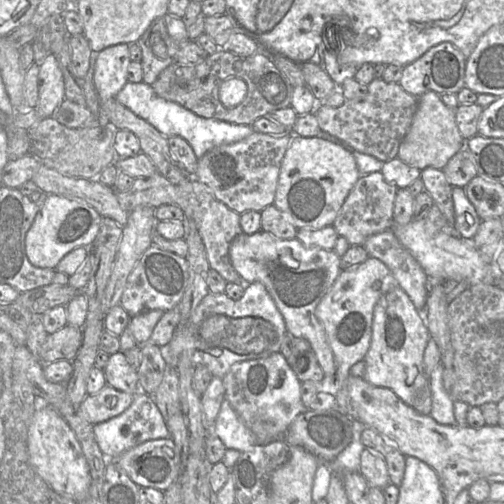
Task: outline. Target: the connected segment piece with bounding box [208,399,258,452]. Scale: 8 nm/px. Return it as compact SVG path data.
M226 399L221 404L215 423L211 429L208 429L209 432L217 435L227 449L239 452L249 451L258 444L255 435Z

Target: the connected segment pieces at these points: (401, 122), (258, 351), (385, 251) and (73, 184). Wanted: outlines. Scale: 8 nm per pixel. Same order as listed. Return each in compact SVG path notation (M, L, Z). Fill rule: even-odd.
M382 78L373 79L367 87L366 96L360 100L345 100L339 107L317 104L314 113L322 131L345 142L350 150L385 163L397 157L399 146L412 124L419 97L403 90L399 83L386 83Z
M260 282L245 284L244 294L239 300L232 300L225 293L208 293L196 307L186 323L178 326L171 341L162 347L167 365L176 368L178 357L189 354L193 363L208 367L214 377L223 378L230 367L240 361L266 358L280 352L281 344L288 334L284 318L273 298Z
M392 230L371 235L362 246L370 257L381 260L390 269L396 285L407 293L419 312L424 312L430 279Z
M42 164L31 180L46 195L83 200L102 217L113 219L122 228L127 224L130 212L120 206L115 189L96 179L66 176Z

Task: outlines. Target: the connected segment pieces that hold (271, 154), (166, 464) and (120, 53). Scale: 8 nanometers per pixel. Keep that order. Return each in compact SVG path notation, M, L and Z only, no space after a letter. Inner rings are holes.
M253 131L246 138L216 146L198 159L195 178L207 185L215 197L238 214L261 212L274 203L282 160L293 134L265 134Z
M148 440L115 460L139 487L167 490L180 476L180 460L174 441Z
M126 43L116 44L98 52L93 80L101 102L115 98L128 82L129 46Z

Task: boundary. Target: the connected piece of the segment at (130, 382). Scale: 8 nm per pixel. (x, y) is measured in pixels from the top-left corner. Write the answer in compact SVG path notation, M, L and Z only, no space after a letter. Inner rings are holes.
M118 351L111 354L103 372L107 385L131 394L139 390L137 370L128 363L124 352Z

